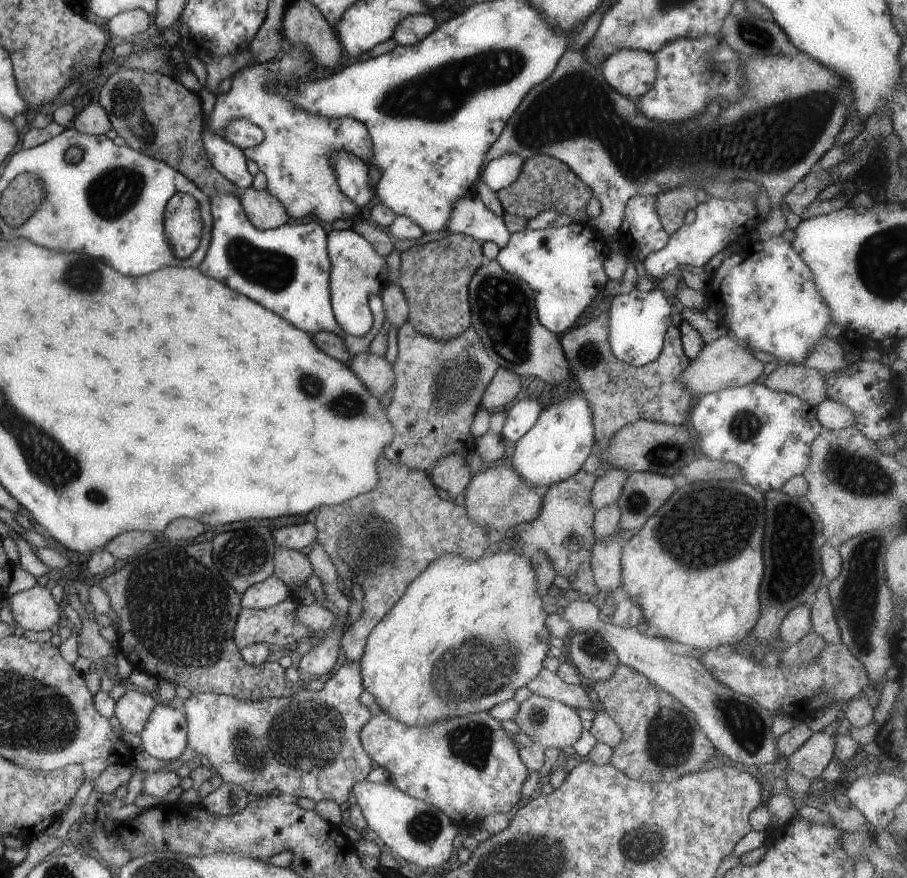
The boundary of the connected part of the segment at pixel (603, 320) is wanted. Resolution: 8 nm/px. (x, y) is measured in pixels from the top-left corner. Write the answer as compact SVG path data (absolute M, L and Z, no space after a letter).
M603 311L597 318L578 328L563 333L561 347L571 366L571 374L581 383L593 408L595 445L604 451L613 436L627 424L638 419L659 423L684 425L690 418L690 410L696 404L695 392L687 389L682 373L689 365L678 325L670 325L665 334L662 352L656 360L642 366L634 366L620 360L611 349L609 341L609 312Z

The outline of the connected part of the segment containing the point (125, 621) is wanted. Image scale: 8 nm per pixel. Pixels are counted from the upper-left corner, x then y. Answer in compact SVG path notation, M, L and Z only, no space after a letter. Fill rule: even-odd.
M180 542L176 546L168 544L137 554L123 568L101 579L100 588L106 591L119 618L119 652L130 662L133 670L186 687L192 695L209 692L241 701L262 701L285 696L288 682L285 669L278 661L264 661L252 666L242 658L240 649L235 645L233 634L242 610L242 595L223 579L210 552L210 542L192 546L180 546Z

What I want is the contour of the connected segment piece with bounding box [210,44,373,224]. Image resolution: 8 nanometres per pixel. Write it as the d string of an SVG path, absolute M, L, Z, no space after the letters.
M303 44L286 47L282 54L269 63L252 64L244 67L232 77L232 86L226 94L218 94L212 116L210 116L210 128L223 138L226 125L232 119L248 119L252 124L258 125L265 134L264 140L255 147L244 149L245 157L254 160L260 171L266 175L267 189L278 200L282 201L290 217L298 221L315 219L321 224L332 224L335 220L342 219L354 222L362 208L351 198L348 198L338 186L337 176L333 169L332 153L334 151L346 151L366 164L373 157L373 144L367 126L352 117L323 117L306 112L306 109L294 104L285 96L271 91L269 87L275 79L282 81L310 81L324 80L331 72L321 67L307 51Z

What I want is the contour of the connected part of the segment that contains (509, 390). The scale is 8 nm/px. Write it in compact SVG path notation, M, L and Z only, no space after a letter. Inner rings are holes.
M498 367L492 381L482 396L479 408L495 413L504 410L508 402L512 402L520 394L520 377L511 370Z

